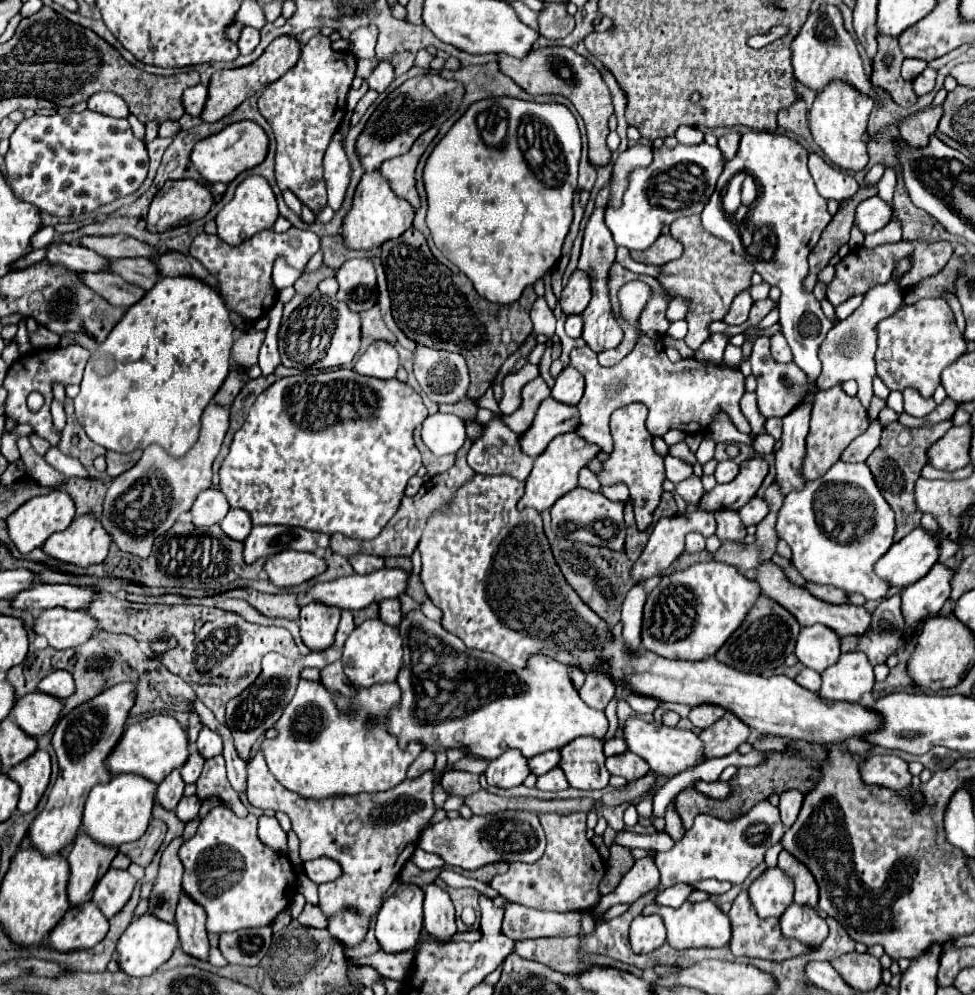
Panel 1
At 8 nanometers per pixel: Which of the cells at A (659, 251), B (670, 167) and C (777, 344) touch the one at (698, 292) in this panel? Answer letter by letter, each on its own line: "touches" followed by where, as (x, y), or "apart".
A: touches (681, 253)
B: touches (684, 216)
C: apart

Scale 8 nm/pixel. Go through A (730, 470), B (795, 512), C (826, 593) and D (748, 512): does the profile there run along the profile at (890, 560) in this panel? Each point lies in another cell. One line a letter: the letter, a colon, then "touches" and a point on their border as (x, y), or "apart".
A: apart
B: touches (877, 573)
C: apart
D: apart

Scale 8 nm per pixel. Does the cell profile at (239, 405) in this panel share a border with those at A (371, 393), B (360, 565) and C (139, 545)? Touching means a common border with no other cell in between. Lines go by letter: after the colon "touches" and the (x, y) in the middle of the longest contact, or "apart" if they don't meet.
A: touches (252, 406)
B: apart
C: touches (229, 417)

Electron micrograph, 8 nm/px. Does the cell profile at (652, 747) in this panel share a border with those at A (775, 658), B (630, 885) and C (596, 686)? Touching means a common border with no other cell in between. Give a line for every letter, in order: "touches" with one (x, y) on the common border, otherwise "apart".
A: apart
B: apart
C: apart

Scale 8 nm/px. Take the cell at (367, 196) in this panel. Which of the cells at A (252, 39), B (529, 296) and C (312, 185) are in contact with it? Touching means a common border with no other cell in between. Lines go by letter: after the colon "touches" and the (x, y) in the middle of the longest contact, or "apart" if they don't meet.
A: apart
B: touches (396, 237)
C: apart

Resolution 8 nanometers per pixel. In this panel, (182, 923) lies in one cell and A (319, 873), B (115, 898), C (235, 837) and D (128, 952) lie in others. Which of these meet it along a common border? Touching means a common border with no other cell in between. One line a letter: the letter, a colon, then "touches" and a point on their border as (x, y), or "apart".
A: apart
B: apart
C: touches (201, 906)
D: touches (177, 933)

